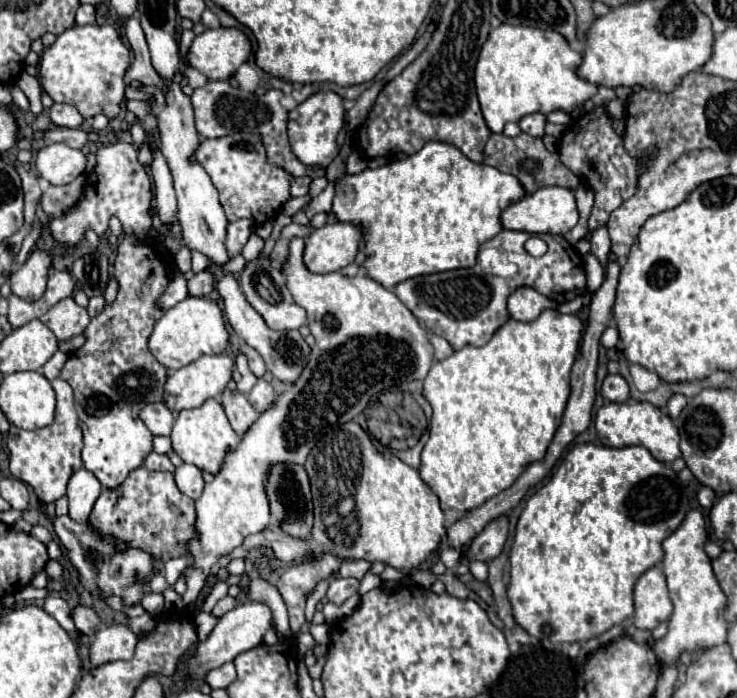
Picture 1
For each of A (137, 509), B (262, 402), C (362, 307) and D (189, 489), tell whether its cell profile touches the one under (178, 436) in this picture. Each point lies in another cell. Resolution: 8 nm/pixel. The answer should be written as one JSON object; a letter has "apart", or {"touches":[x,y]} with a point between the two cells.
{"A":"apart","B":"apart","C":{"touches":[225,453]},"D":{"touches":[194,465]}}

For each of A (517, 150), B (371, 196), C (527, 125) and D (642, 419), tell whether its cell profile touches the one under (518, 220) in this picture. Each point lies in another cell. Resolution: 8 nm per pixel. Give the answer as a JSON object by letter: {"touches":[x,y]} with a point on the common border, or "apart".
{"A":{"touches":[551,185]},"B":{"touches":[508,206]},"C":"apart","D":"apart"}

